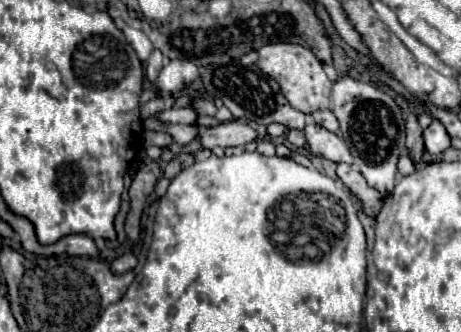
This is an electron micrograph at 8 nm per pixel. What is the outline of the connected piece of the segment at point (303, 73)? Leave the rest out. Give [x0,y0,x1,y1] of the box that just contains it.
[256,42,332,112]

